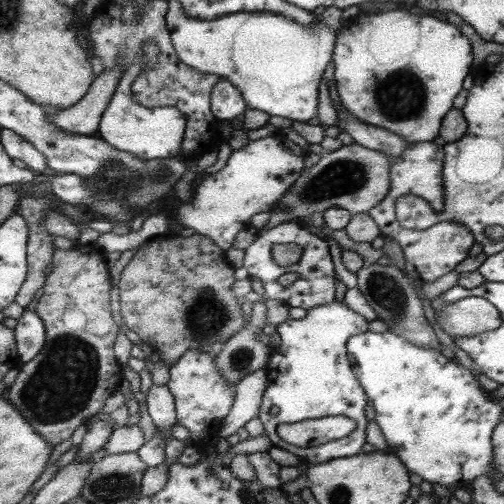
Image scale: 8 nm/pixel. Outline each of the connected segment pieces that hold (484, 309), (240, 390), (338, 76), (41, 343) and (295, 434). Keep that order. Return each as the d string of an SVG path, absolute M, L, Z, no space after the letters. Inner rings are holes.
M480 296L462 298L444 306L436 317L440 327L452 338L482 335L501 324L500 313L494 304Z
M266 368L249 373L238 382L235 390L235 402L220 426L220 436L228 437L244 427L252 418L259 416L261 402L268 385Z
M404 10L380 16L364 16L342 25L336 35L330 77L336 82L334 94L354 117L394 132L408 142L432 141L439 135L444 116L453 109L454 98L473 64L468 38L439 15L415 16Z
M25 310L18 321L15 331L19 356L27 363L38 357L47 346L47 327L36 310Z
M324 416L278 425L278 436L299 448L312 448L348 436L356 428L356 422L346 416Z

